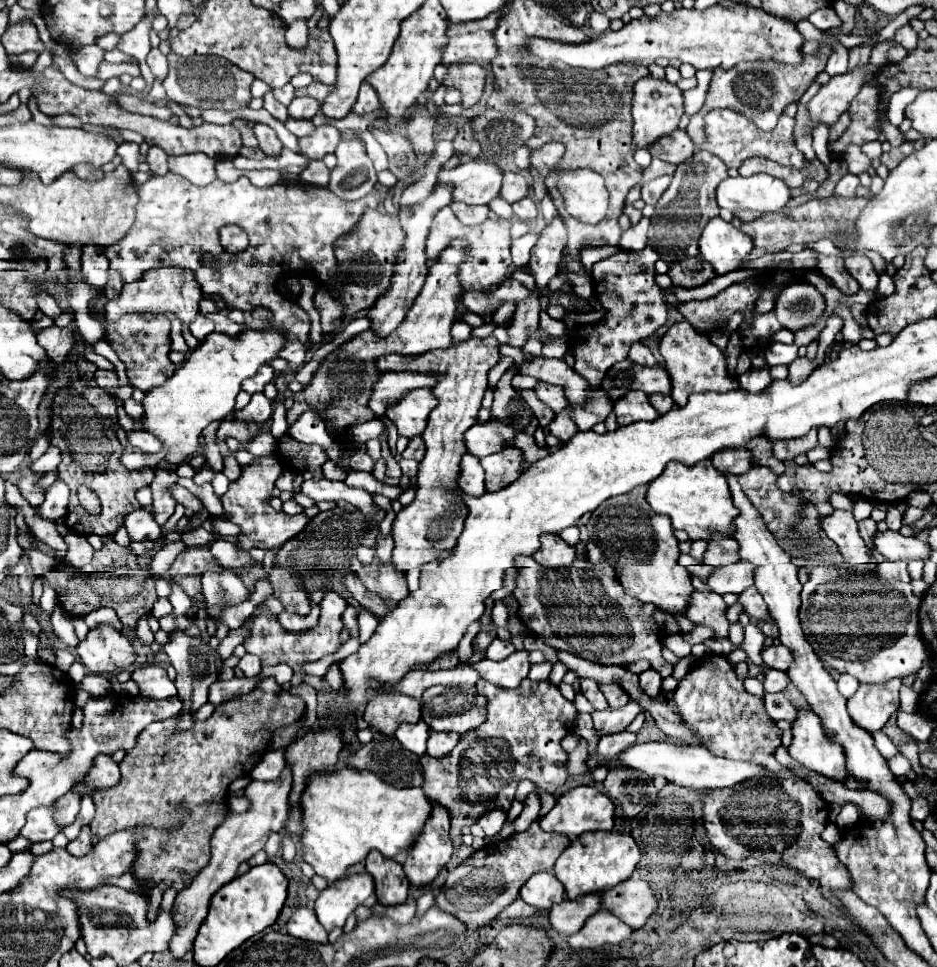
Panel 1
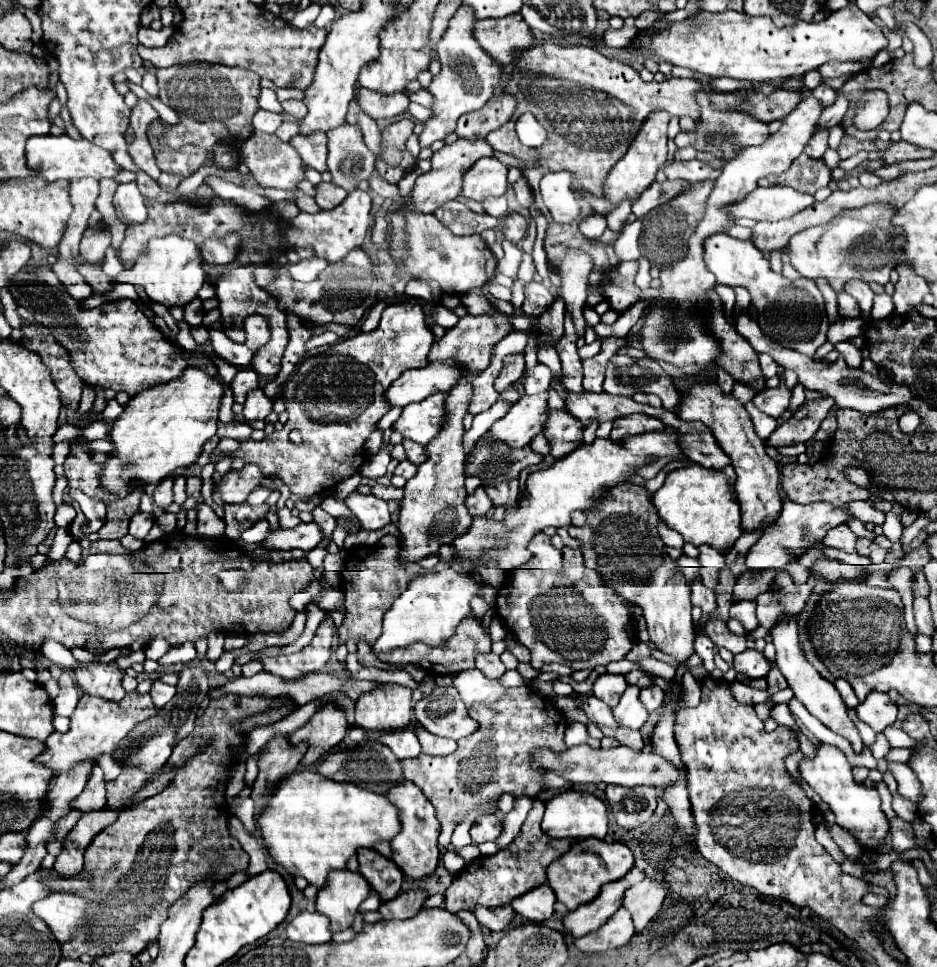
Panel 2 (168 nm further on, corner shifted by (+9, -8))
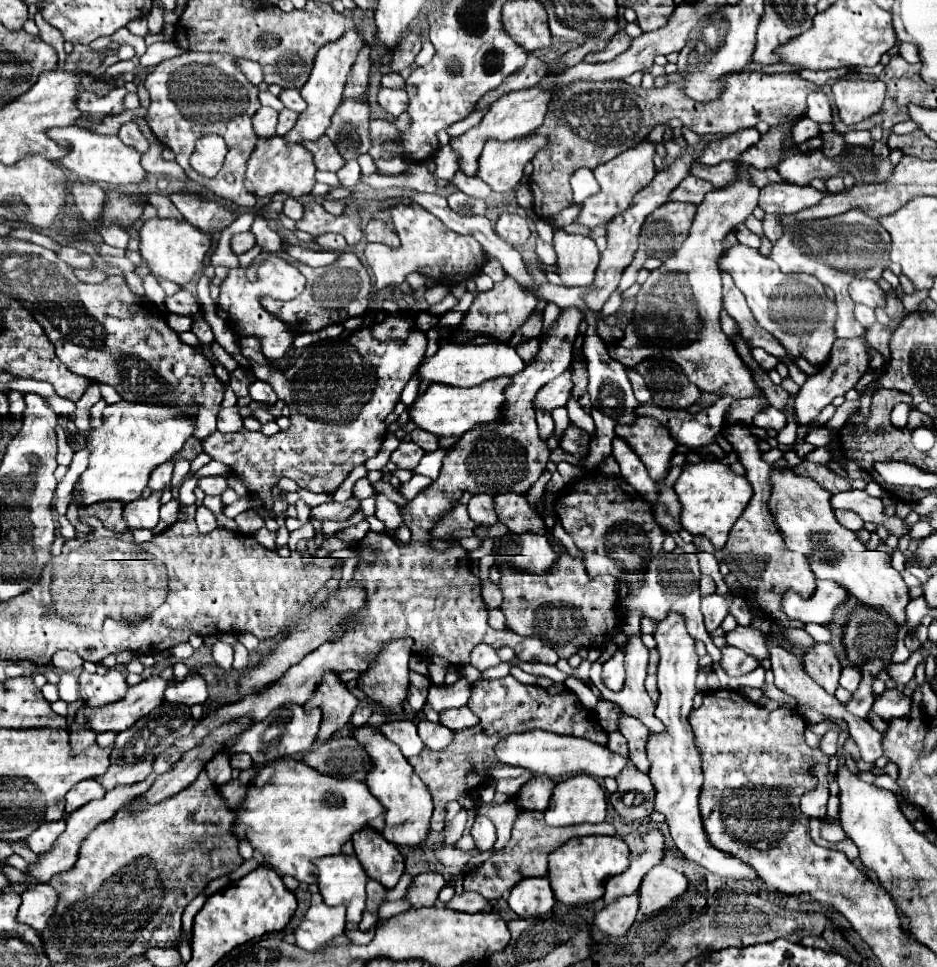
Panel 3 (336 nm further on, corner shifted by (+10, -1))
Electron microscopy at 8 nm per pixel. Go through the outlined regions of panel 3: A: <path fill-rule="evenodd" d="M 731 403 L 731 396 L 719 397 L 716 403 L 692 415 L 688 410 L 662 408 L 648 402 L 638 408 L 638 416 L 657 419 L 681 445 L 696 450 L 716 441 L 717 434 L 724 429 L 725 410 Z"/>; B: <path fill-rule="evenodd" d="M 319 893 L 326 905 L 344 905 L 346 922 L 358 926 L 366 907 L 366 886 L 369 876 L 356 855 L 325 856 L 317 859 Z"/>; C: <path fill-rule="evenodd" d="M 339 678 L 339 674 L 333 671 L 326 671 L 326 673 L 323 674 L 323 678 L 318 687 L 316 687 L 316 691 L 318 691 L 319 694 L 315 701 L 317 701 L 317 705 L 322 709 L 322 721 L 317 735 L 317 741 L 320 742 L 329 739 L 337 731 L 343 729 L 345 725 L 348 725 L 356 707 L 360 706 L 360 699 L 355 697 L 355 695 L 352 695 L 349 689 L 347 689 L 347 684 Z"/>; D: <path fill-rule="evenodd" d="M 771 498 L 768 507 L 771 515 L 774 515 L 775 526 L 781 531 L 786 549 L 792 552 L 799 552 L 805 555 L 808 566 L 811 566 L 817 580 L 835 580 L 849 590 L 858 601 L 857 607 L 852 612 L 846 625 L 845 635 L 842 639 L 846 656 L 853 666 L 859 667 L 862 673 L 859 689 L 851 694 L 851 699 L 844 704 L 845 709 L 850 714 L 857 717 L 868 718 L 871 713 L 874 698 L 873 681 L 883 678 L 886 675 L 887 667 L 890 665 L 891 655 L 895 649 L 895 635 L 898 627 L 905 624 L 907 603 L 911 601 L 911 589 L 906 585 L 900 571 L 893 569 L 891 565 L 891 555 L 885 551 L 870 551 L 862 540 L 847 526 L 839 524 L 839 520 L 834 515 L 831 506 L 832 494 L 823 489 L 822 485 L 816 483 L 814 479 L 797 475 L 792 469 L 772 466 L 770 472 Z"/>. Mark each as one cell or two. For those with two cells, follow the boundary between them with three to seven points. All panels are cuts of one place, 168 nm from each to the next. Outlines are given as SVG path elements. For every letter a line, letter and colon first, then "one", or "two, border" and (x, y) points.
A: one
B: one
C: one
D: two, border (858, 604), (861, 603), (870, 608), (882, 610), (897, 628)

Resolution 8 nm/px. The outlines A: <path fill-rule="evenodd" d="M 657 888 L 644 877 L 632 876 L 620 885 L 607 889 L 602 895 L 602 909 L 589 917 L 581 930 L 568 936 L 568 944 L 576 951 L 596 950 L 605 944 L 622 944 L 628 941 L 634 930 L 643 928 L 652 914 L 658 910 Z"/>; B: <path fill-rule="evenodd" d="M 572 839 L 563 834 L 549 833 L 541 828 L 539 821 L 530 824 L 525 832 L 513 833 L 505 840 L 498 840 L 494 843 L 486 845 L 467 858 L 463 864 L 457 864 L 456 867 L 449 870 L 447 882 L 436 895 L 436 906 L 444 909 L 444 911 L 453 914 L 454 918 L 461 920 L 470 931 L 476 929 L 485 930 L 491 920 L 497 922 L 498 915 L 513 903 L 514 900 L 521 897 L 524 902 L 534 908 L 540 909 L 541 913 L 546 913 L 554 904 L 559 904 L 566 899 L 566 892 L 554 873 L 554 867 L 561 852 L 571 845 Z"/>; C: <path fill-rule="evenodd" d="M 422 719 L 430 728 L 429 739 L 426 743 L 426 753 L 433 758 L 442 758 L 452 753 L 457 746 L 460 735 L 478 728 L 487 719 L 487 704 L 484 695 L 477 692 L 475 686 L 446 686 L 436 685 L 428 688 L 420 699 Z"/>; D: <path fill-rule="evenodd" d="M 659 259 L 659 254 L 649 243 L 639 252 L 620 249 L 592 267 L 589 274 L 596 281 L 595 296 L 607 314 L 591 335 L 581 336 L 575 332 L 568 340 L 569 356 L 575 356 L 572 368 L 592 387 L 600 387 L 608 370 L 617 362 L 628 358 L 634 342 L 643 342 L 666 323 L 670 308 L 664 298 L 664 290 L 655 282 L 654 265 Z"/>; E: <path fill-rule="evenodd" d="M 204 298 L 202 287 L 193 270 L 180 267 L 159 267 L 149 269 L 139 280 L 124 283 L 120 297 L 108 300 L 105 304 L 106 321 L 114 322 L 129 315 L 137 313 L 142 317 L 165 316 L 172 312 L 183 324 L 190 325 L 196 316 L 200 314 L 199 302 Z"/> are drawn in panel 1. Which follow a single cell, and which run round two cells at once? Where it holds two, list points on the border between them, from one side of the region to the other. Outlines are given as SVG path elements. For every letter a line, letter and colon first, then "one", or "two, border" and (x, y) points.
A: two, border (602, 909), (610, 909), (622, 921), (634, 929)
B: two, border (553, 872), (541, 870), (535, 872), (520, 888), (520, 896)
C: two, border (430, 730), (455, 731), (459, 735)
D: one
E: one

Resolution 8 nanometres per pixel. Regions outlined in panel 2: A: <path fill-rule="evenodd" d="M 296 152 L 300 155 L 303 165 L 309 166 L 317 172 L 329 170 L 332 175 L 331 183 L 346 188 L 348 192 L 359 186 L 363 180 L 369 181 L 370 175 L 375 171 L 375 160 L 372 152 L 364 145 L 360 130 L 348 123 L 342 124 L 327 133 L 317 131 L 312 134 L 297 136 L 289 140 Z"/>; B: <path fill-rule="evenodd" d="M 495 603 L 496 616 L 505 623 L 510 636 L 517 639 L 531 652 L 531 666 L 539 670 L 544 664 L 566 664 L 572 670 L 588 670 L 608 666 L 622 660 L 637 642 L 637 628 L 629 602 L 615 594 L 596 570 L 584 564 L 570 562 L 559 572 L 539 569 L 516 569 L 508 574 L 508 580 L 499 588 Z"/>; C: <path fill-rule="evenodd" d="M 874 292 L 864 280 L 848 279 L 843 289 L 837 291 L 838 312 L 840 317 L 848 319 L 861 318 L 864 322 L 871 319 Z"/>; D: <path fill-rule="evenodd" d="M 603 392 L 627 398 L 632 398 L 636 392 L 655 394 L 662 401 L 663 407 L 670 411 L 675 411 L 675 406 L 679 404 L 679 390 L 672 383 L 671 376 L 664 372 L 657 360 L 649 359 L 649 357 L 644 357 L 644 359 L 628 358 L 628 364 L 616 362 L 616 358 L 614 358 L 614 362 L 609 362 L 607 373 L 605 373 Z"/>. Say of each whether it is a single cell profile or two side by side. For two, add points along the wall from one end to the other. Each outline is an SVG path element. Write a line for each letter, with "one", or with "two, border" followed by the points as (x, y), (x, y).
A: two, border (327, 133), (325, 162), (327, 169)
B: one
C: two, border (843, 289), (855, 299), (860, 311), (860, 317)
D: one

